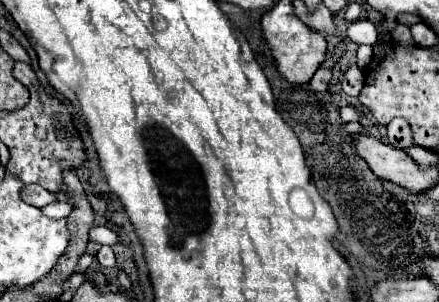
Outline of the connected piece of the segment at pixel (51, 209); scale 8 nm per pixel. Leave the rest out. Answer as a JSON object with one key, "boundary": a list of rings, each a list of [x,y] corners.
{"boundary":[[[53,202],[53,204],[47,204],[41,208],[41,212],[45,216],[51,216],[51,218],[67,218],[69,212],[71,212],[73,204],[71,202]]]}

